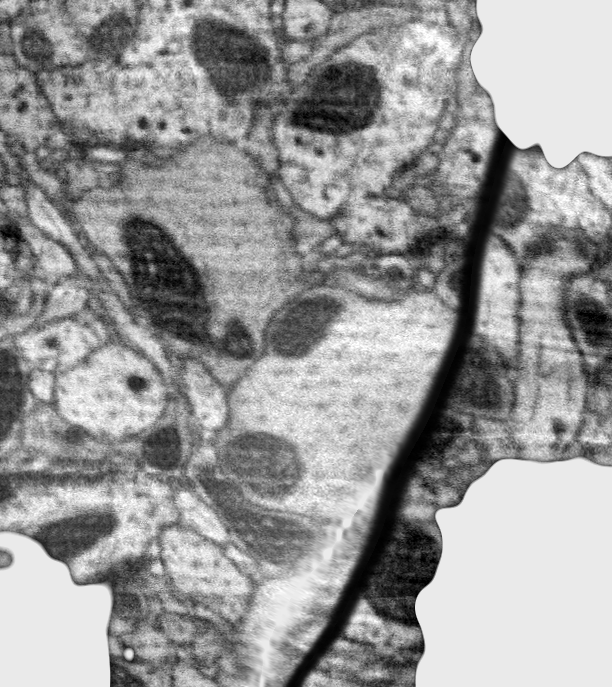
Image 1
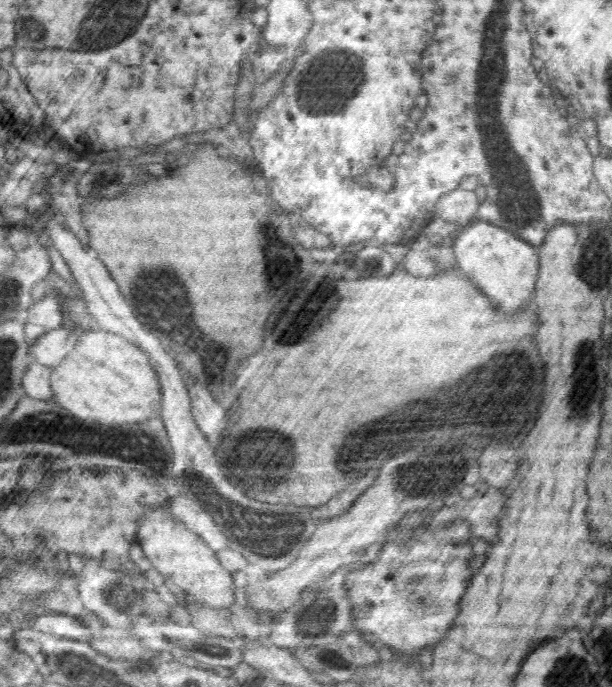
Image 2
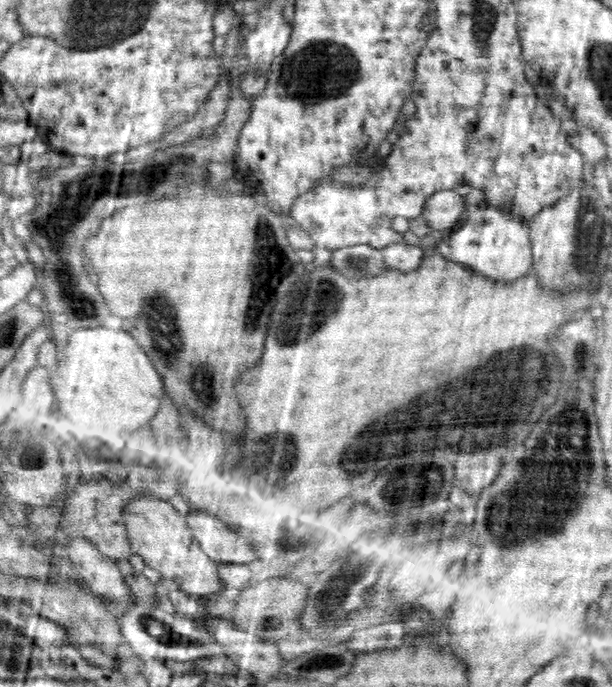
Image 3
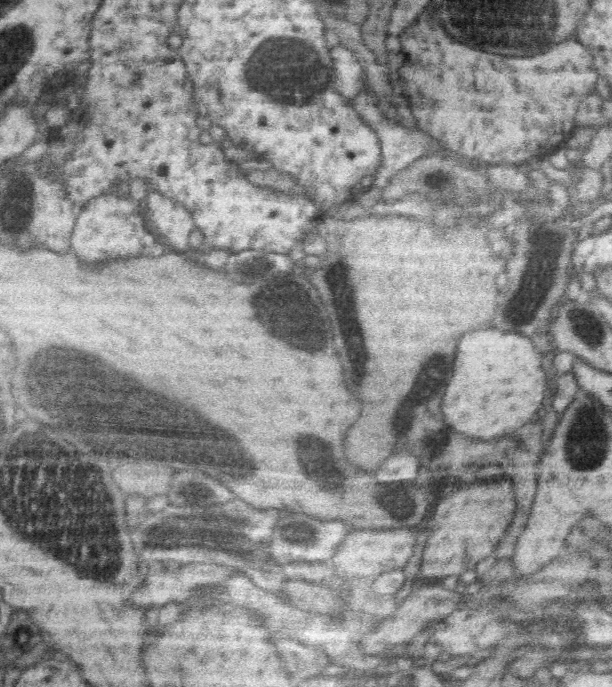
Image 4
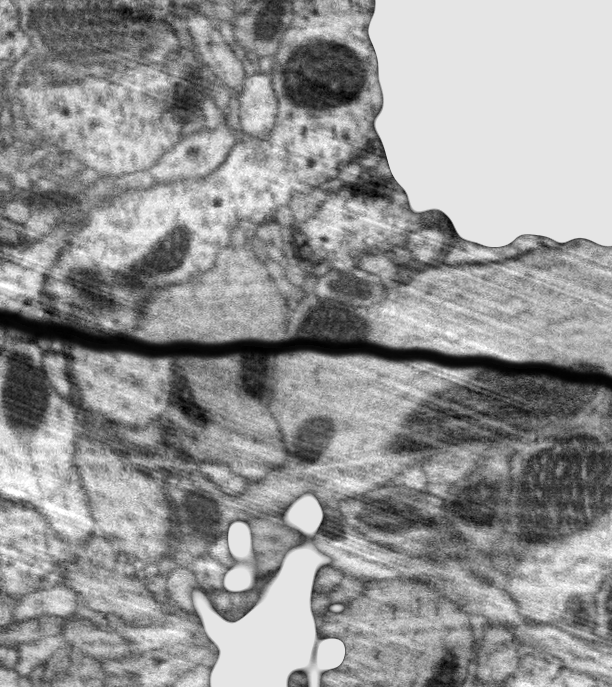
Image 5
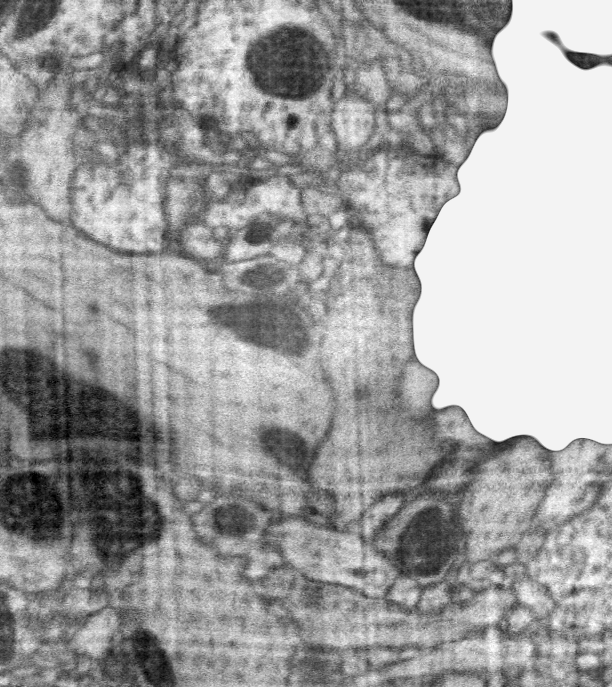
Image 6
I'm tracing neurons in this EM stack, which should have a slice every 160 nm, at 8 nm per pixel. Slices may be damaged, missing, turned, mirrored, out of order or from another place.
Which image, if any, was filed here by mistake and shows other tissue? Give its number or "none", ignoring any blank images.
none

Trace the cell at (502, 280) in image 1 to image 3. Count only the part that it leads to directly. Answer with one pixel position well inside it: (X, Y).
(494, 243)

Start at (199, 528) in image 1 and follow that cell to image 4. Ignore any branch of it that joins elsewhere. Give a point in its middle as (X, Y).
(361, 553)

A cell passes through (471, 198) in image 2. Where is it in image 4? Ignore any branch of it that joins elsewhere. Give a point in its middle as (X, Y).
(174, 223)

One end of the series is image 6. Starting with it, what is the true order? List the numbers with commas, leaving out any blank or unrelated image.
6, 5, 4, 3, 2, 1

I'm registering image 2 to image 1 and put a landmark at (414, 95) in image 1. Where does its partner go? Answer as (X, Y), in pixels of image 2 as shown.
(395, 81)

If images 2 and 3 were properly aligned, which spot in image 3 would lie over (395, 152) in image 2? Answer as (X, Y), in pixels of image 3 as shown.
(389, 150)

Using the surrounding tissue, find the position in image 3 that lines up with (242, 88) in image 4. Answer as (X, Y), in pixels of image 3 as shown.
(363, 86)

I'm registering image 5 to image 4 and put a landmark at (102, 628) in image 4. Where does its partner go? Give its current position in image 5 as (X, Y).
(510, 616)

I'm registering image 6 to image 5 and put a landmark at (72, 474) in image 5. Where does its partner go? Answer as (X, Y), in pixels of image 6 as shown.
(541, 488)

